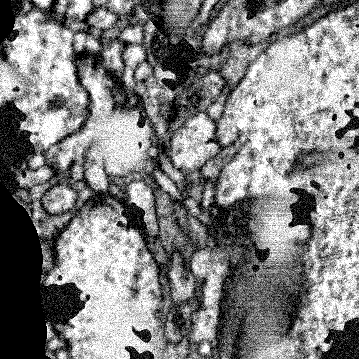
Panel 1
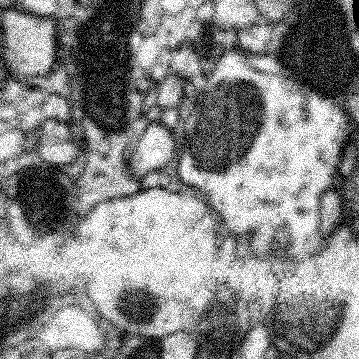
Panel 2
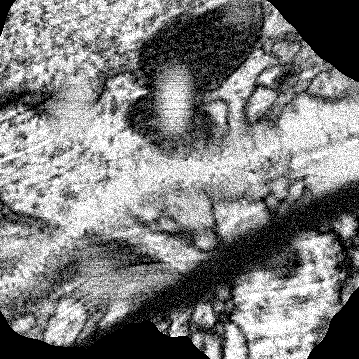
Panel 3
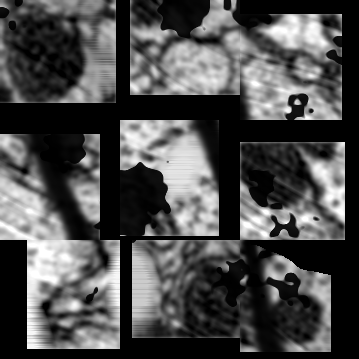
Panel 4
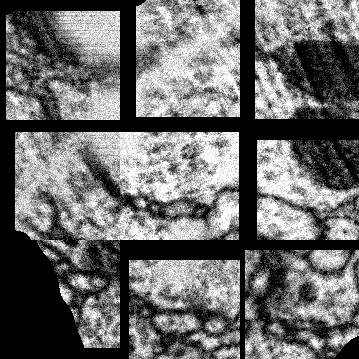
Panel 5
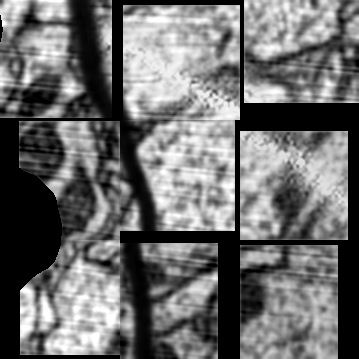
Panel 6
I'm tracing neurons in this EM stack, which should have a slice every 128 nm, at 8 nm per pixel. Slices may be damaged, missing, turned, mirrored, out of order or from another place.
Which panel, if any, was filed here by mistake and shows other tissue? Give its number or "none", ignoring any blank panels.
2

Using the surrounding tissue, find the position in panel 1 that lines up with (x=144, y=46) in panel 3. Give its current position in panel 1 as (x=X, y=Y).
(x=302, y=286)

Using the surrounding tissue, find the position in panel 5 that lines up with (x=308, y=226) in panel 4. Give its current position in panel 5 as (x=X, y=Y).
(x=273, y=37)

